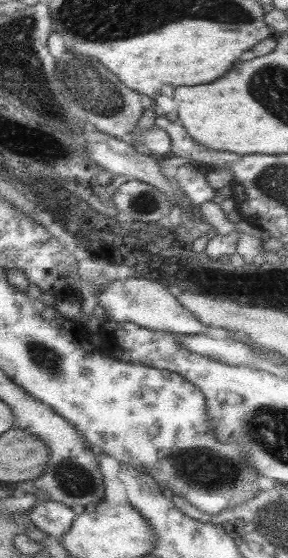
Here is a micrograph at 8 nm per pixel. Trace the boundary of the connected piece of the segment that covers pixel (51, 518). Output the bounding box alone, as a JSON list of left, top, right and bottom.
[27,500,75,540]

